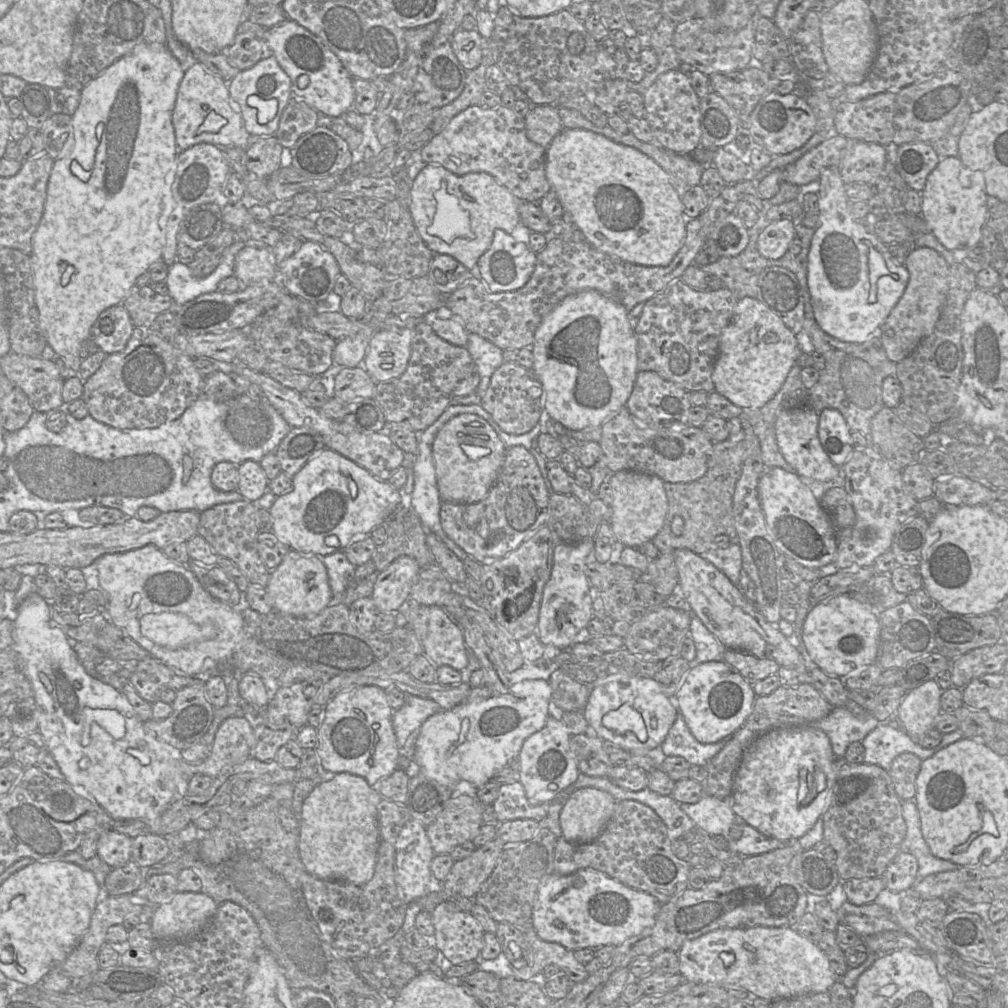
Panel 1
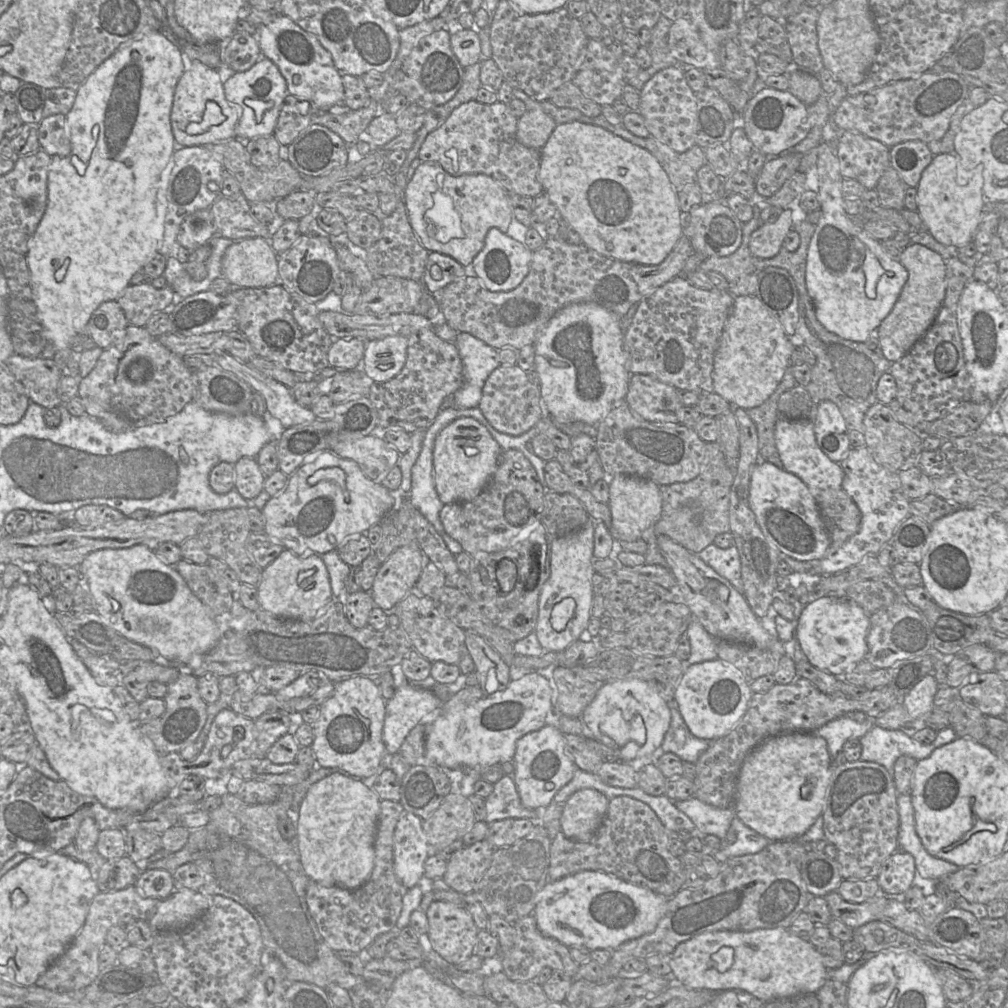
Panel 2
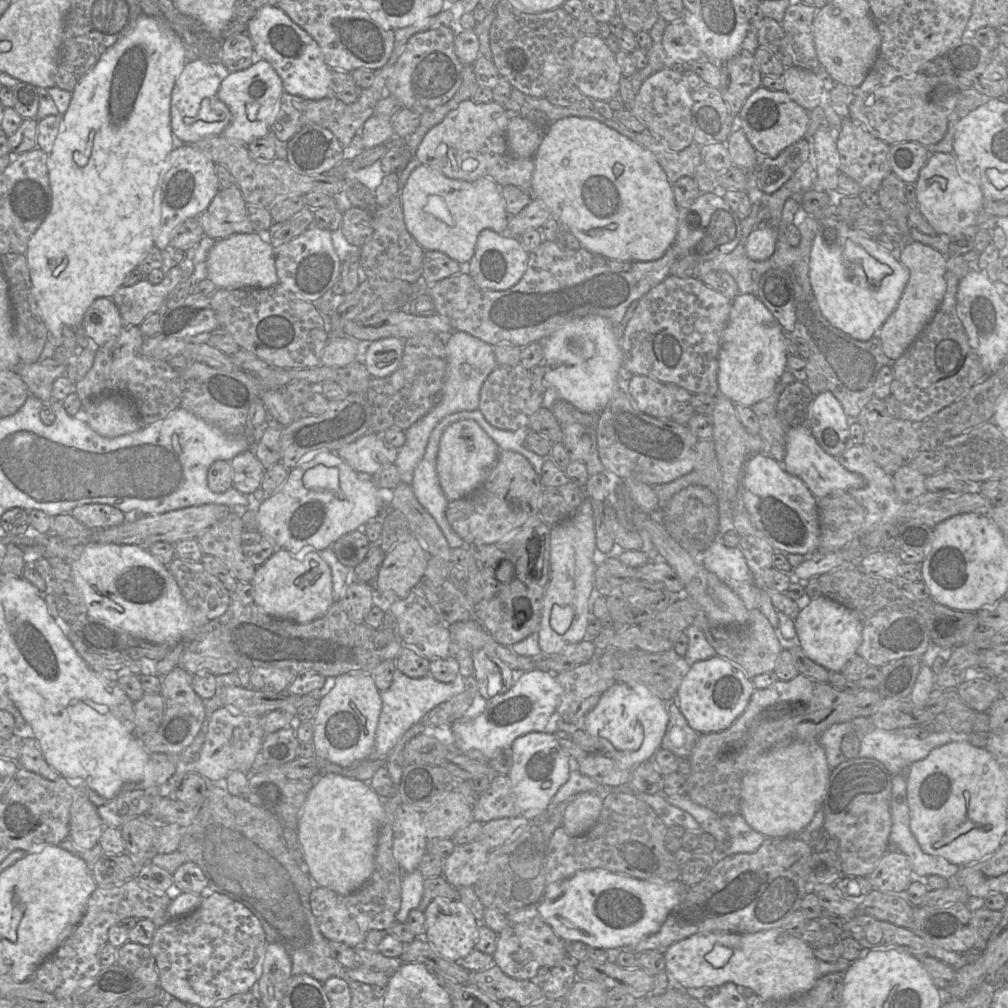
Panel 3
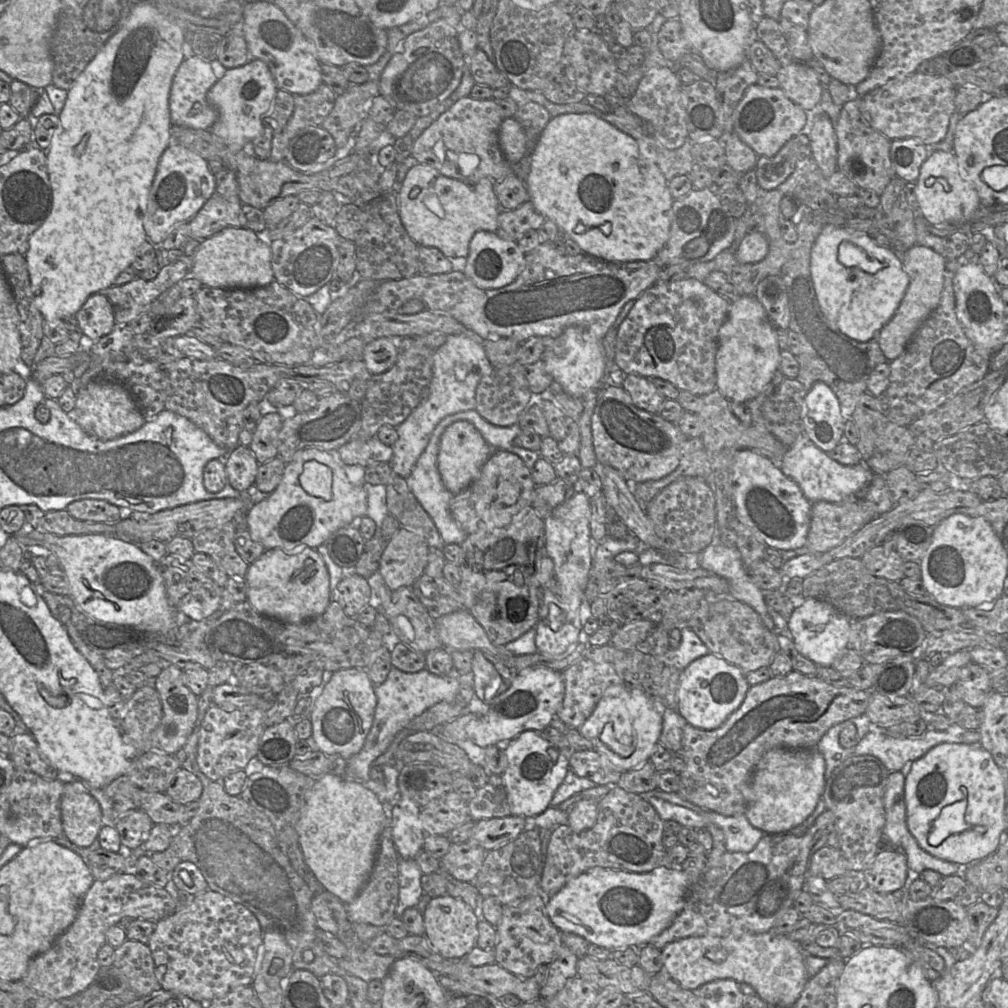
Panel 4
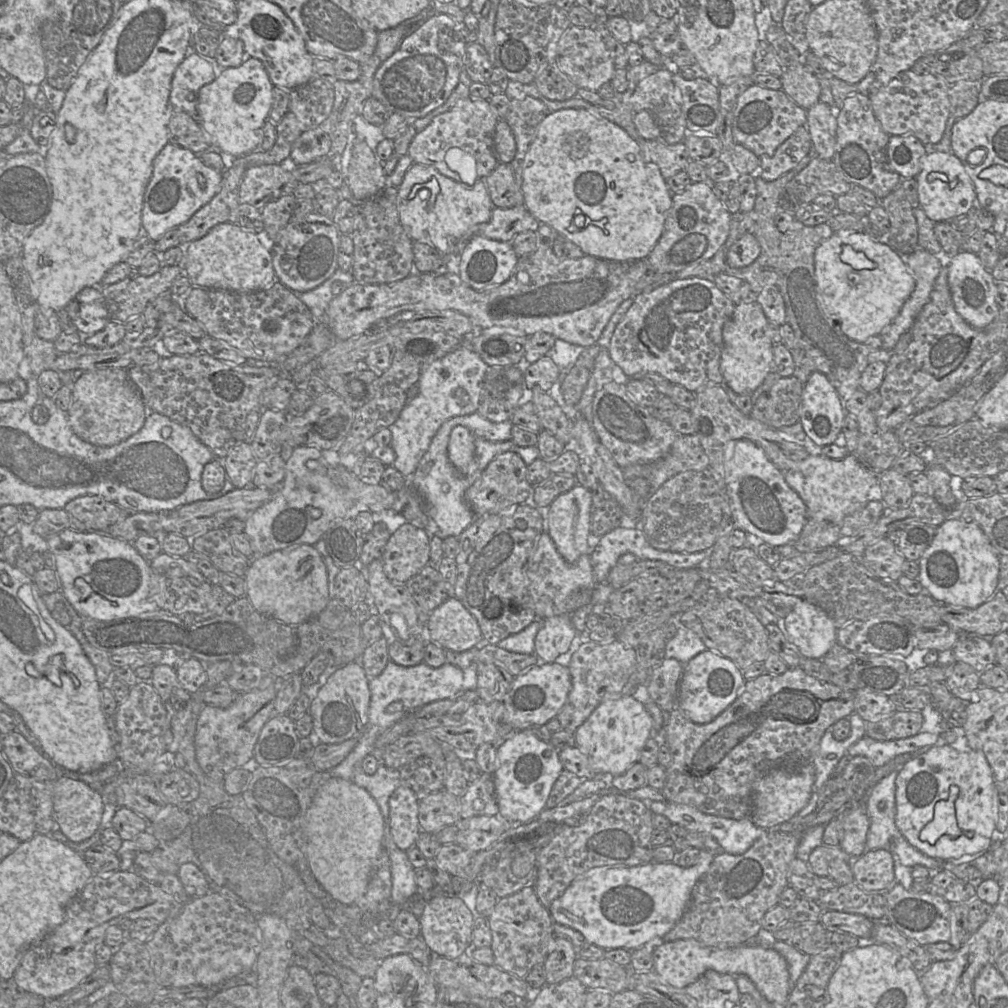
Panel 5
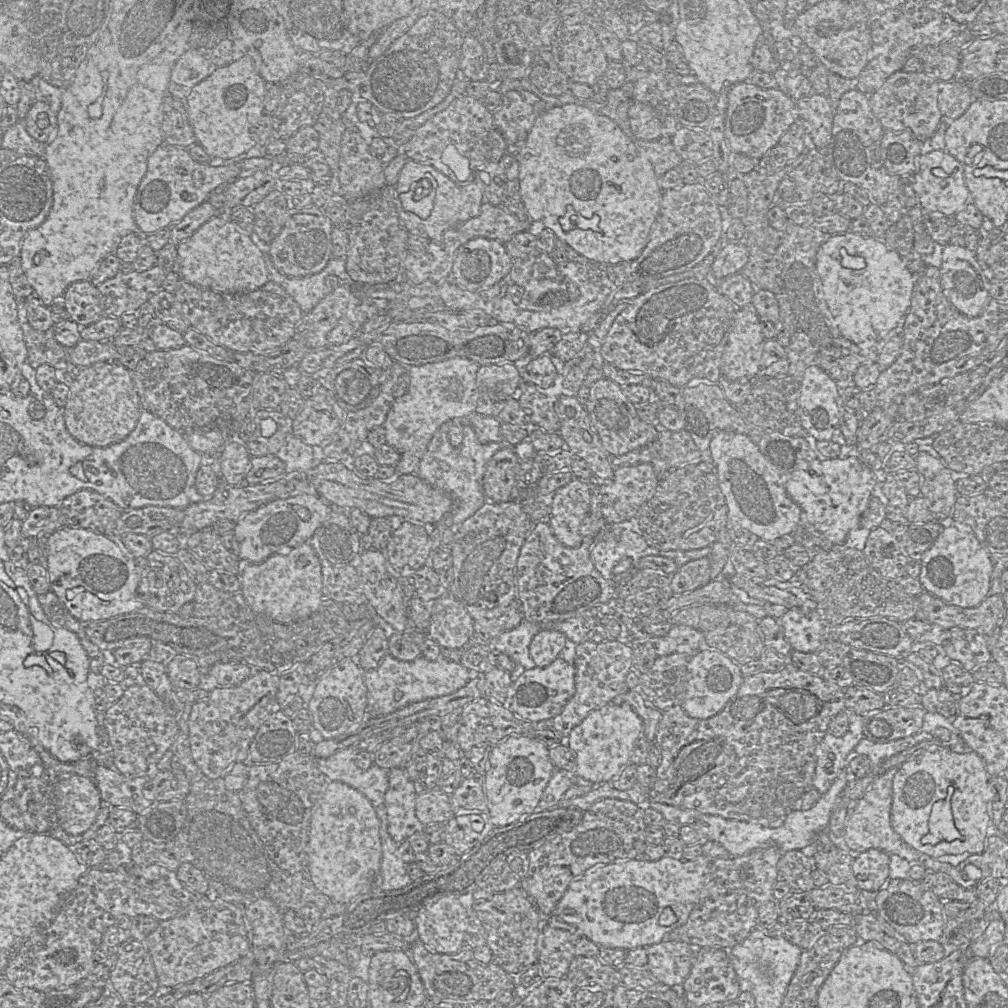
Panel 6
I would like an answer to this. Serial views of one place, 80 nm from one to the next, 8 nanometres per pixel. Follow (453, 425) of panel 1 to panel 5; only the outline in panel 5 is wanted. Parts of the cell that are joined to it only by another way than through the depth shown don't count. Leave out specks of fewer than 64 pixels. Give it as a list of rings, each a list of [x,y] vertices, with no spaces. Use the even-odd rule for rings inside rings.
[[[455,426],[449,437],[448,458],[458,473],[466,475],[475,459],[475,437],[466,427]]]

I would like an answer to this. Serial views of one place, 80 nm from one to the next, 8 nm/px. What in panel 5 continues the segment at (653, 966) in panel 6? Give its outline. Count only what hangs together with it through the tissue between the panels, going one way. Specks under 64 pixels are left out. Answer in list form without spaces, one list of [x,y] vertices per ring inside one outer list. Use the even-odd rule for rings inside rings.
[[[693,939],[653,942],[654,971],[677,988],[685,989],[696,982],[707,970],[737,976],[746,975],[767,1001],[785,1006],[790,994],[788,965],[782,955],[758,944],[743,944],[730,948],[705,946]]]

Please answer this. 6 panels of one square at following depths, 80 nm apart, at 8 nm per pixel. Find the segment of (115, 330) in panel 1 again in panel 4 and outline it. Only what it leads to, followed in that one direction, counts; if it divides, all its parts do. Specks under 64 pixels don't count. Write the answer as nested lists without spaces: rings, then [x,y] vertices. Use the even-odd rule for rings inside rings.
[[[104,291],[90,295],[75,318],[83,334],[94,342],[109,334],[116,325],[113,307]]]

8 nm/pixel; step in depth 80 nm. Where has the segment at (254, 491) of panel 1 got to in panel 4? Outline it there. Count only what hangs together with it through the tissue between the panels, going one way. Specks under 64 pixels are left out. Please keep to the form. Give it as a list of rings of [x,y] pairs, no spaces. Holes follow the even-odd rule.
[[[238,445],[224,458],[228,483],[239,492],[246,492],[254,485],[258,472],[257,462],[249,447]]]

